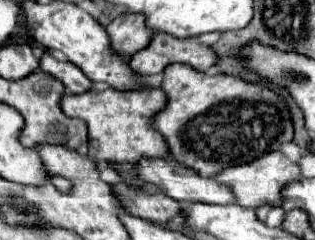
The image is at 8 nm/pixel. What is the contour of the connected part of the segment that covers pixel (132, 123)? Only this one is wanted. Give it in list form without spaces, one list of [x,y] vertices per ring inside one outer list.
[[[107,88],[101,92],[89,90],[85,94],[65,94],[61,100],[61,108],[67,116],[89,122],[89,158],[95,164],[111,164],[111,168],[121,174],[123,182],[145,186],[141,180],[137,180],[137,160],[169,156],[169,146],[165,138],[151,126],[153,116],[157,116],[165,108],[165,100],[167,94],[161,88],[129,92]]]

